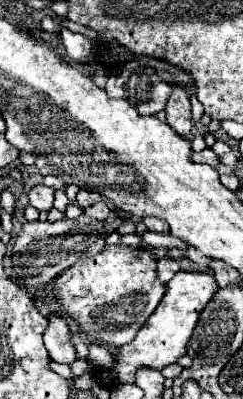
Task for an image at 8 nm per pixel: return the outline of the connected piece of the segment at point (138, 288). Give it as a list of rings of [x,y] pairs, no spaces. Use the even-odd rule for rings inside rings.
[[[107,245],[97,255],[77,261],[61,277],[57,277],[55,293],[63,311],[71,315],[89,341],[115,349],[135,337],[165,293],[165,285],[159,281],[155,265],[157,259],[149,249]]]

